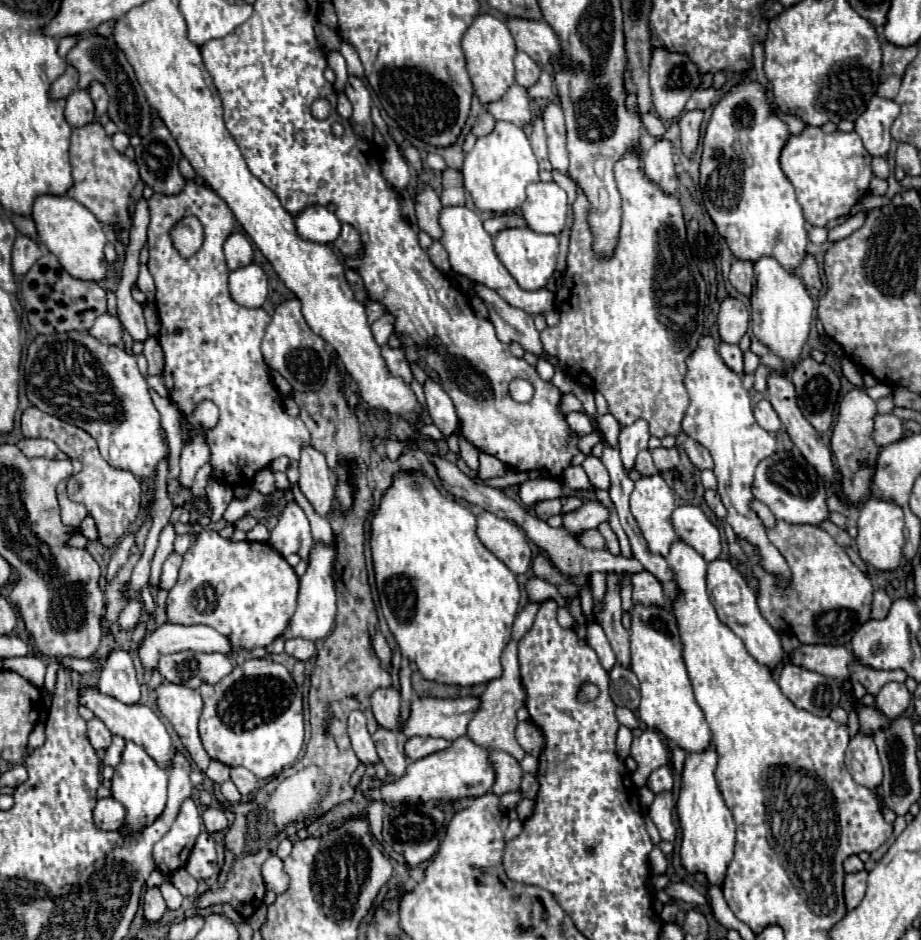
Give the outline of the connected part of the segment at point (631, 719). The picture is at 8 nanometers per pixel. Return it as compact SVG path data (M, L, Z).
M616 707L616 717L620 721L620 725L626 725L628 729L636 729L638 727L638 719L634 717L634 713L626 707Z

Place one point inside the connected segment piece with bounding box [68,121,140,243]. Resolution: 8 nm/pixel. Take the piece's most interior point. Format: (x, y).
(103, 179)

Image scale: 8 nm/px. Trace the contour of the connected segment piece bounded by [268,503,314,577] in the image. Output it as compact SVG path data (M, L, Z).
M288 503L284 507L278 525L270 533L270 541L268 543L278 553L298 553L302 557L302 561L294 569L296 569L296 573L300 577L304 575L308 551L310 551L310 547L312 547L314 541L312 541L308 519L306 519L304 511L296 503Z

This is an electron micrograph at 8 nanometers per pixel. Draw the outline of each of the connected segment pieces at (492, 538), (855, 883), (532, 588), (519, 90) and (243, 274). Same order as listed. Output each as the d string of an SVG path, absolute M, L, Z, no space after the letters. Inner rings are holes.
M478 511L476 519L476 535L486 549L490 549L512 573L526 573L532 563L532 551L520 527L490 511Z
M866 871L846 875L844 895L846 895L846 909L848 909L848 911L852 911L852 909L862 901L862 897L864 897L864 893L866 893L866 877L868 877Z
M530 577L526 581L526 593L528 593L528 601L532 601L532 603L542 603L542 601L552 597L556 603L562 603L562 607L566 607L566 601L558 593L558 589L554 585L538 579L538 577Z
M512 85L500 101L486 105L486 109L498 121L508 121L518 127L526 127L532 121L530 99L526 95L526 89L520 85Z
M254 263L236 269L230 273L230 295L242 307L262 307L268 295L266 273Z

